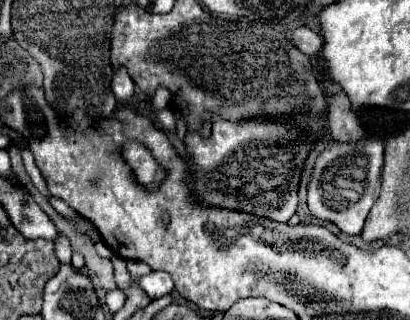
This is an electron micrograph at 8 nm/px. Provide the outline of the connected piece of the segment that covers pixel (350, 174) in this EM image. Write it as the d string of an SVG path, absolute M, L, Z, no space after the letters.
M374 137L362 139L362 143L336 143L336 141L332 141L328 145L328 149L318 157L314 173L312 173L312 181L308 185L308 209L310 209L310 213L322 221L334 223L346 235L360 235L364 221L366 221L366 217L368 217L374 201L378 199L378 193L380 193L382 163L384 163L384 143L374 139Z

